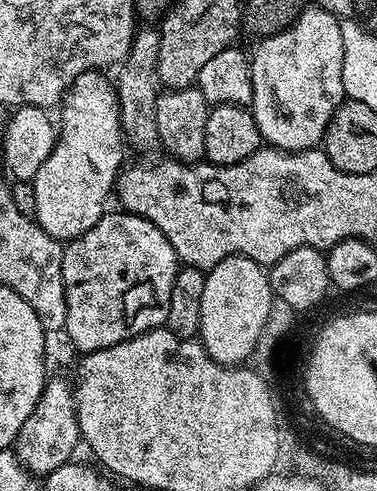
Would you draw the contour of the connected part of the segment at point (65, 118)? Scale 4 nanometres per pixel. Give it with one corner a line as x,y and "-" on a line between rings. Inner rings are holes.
95,70
80,74
76,82
66,91
62,98
60,111
62,111
62,124
60,120
60,135
52,154
44,158
44,166
36,170
33,178
34,193
36,194
36,210
33,219
52,238
69,242
80,234
92,230
96,222
107,211
106,199
111,199
116,188
118,173
123,167
122,148
124,149
124,133
122,123
118,117
118,89
112,83
111,77

